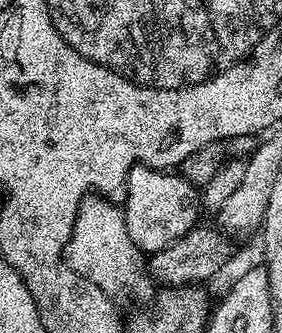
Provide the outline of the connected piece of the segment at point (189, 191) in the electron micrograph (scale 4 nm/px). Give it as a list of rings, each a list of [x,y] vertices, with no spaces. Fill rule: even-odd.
[[[139,166],[126,179],[124,211],[132,242],[142,253],[153,254],[194,229],[199,223],[200,208],[196,203],[195,185],[189,184],[181,174]]]

